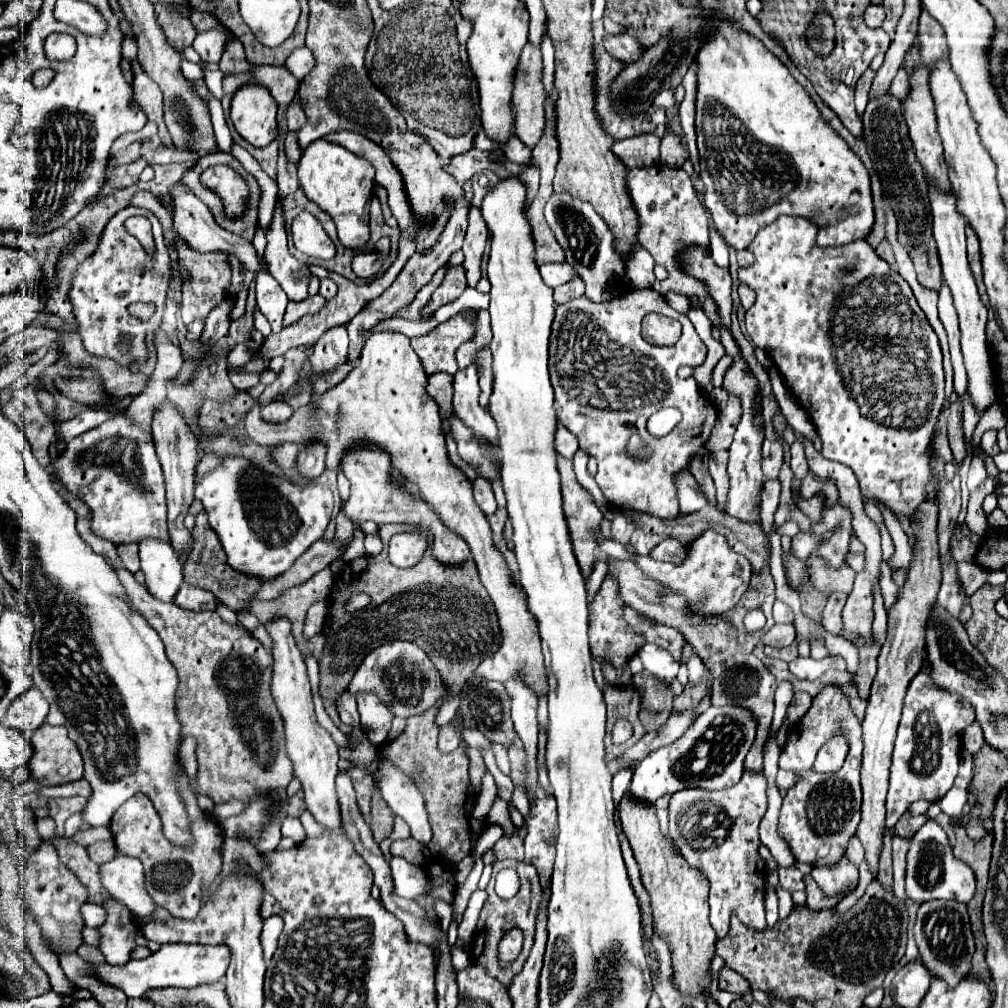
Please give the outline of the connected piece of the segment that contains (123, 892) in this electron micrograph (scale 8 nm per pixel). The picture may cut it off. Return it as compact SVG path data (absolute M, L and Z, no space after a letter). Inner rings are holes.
M117 854L115 860L105 862L99 866L101 882L105 890L123 902L135 916L139 918L151 918L153 900L147 894L145 878L143 878L143 866L137 858L127 858Z

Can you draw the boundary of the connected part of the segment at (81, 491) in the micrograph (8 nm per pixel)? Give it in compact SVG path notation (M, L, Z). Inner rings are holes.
M155 332L153 342L155 342L155 348L157 348L157 368L149 376L145 392L131 400L131 404L127 408L127 414L125 416L115 416L115 418L83 432L81 436L69 440L65 450L57 456L57 462L49 464L49 472L55 476L55 480L61 482L67 488L67 492L81 498L87 504L87 508L91 510L91 532L95 536L101 536L101 538L113 542L115 546L117 544L127 544L127 542L137 542L141 536L157 536L157 538L163 538L163 540L169 542L165 484L163 484L161 464L159 464L157 454L155 454L153 436L149 432L151 430L149 420L153 416L153 408L157 404L161 404L161 400L165 400L167 378L175 376L181 370L183 358L181 358L181 348L173 346L163 332ZM99 440L109 440L109 450L101 450L99 444L105 444L105 442L99 442Z

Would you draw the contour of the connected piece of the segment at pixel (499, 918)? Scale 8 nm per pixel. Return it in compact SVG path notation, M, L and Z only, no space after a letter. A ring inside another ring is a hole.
M507 858L507 860L497 860L493 864L493 876L491 876L491 882L487 886L487 902L481 910L481 918L479 918L479 924L477 924L477 930L475 930L475 936L473 936L473 942L471 942L471 960L475 964L485 964L489 976L495 976L497 980L501 980L501 984L509 986L509 980L513 980L513 976L523 968L525 964L525 956L529 956L529 950L533 946L533 932L535 932L535 916L537 916L537 908L539 908L539 902L541 902L541 884L539 884L539 874L537 870L527 864L527 862L519 862L519 860L513 860L513 858ZM501 868L515 868L517 874L519 874L519 880L521 880L521 888L517 892L517 896L513 896L511 900L501 900L497 894L495 894L495 876ZM513 928L519 928L523 932L523 948L519 952L519 956L515 958L515 962L511 962L511 966L499 966L499 940Z

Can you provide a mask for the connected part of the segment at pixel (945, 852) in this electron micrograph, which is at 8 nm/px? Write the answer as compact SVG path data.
M927 822L911 838L911 848L907 854L907 876L905 890L911 900L929 902L929 900L957 900L967 904L975 894L975 874L973 870L957 860L947 842L947 834L935 822Z

